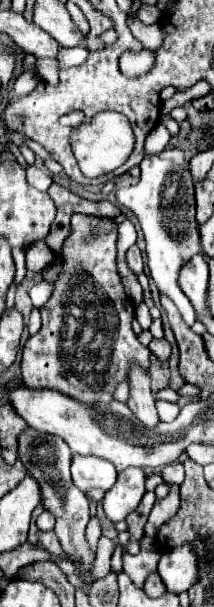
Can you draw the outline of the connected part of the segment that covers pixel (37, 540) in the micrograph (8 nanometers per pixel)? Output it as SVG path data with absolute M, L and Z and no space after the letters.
M39 506L35 512L33 512L33 522L31 522L31 528L29 528L29 542L37 548L43 548L51 554L63 554L63 548L59 544L59 538L55 532L41 532L37 526L35 526L35 518L43 512L43 506Z

